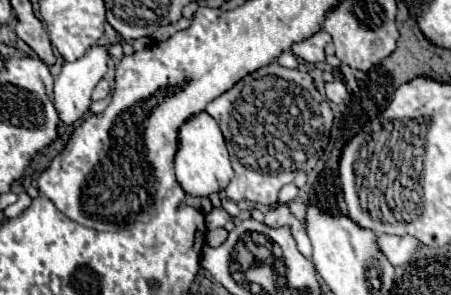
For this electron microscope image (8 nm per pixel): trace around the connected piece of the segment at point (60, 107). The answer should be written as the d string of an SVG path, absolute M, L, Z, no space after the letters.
M101 45L91 47L79 61L63 63L61 73L55 77L55 89L53 89L53 105L57 109L63 127L71 127L79 119L83 119L83 115L91 107L91 91L103 79L105 73L107 73L107 49Z

